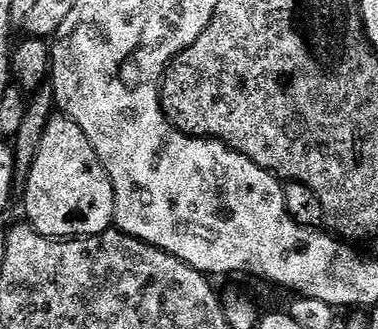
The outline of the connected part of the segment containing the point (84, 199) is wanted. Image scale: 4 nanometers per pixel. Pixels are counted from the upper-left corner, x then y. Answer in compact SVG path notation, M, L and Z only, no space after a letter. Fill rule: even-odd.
M55 115L47 123L47 131L43 131L43 143L39 143L39 155L35 155L35 163L29 168L28 177L24 178L25 213L28 224L48 237L94 237L107 231L113 224L115 211L115 195L113 184L107 171L101 166L95 147L83 135L79 123L64 115Z

